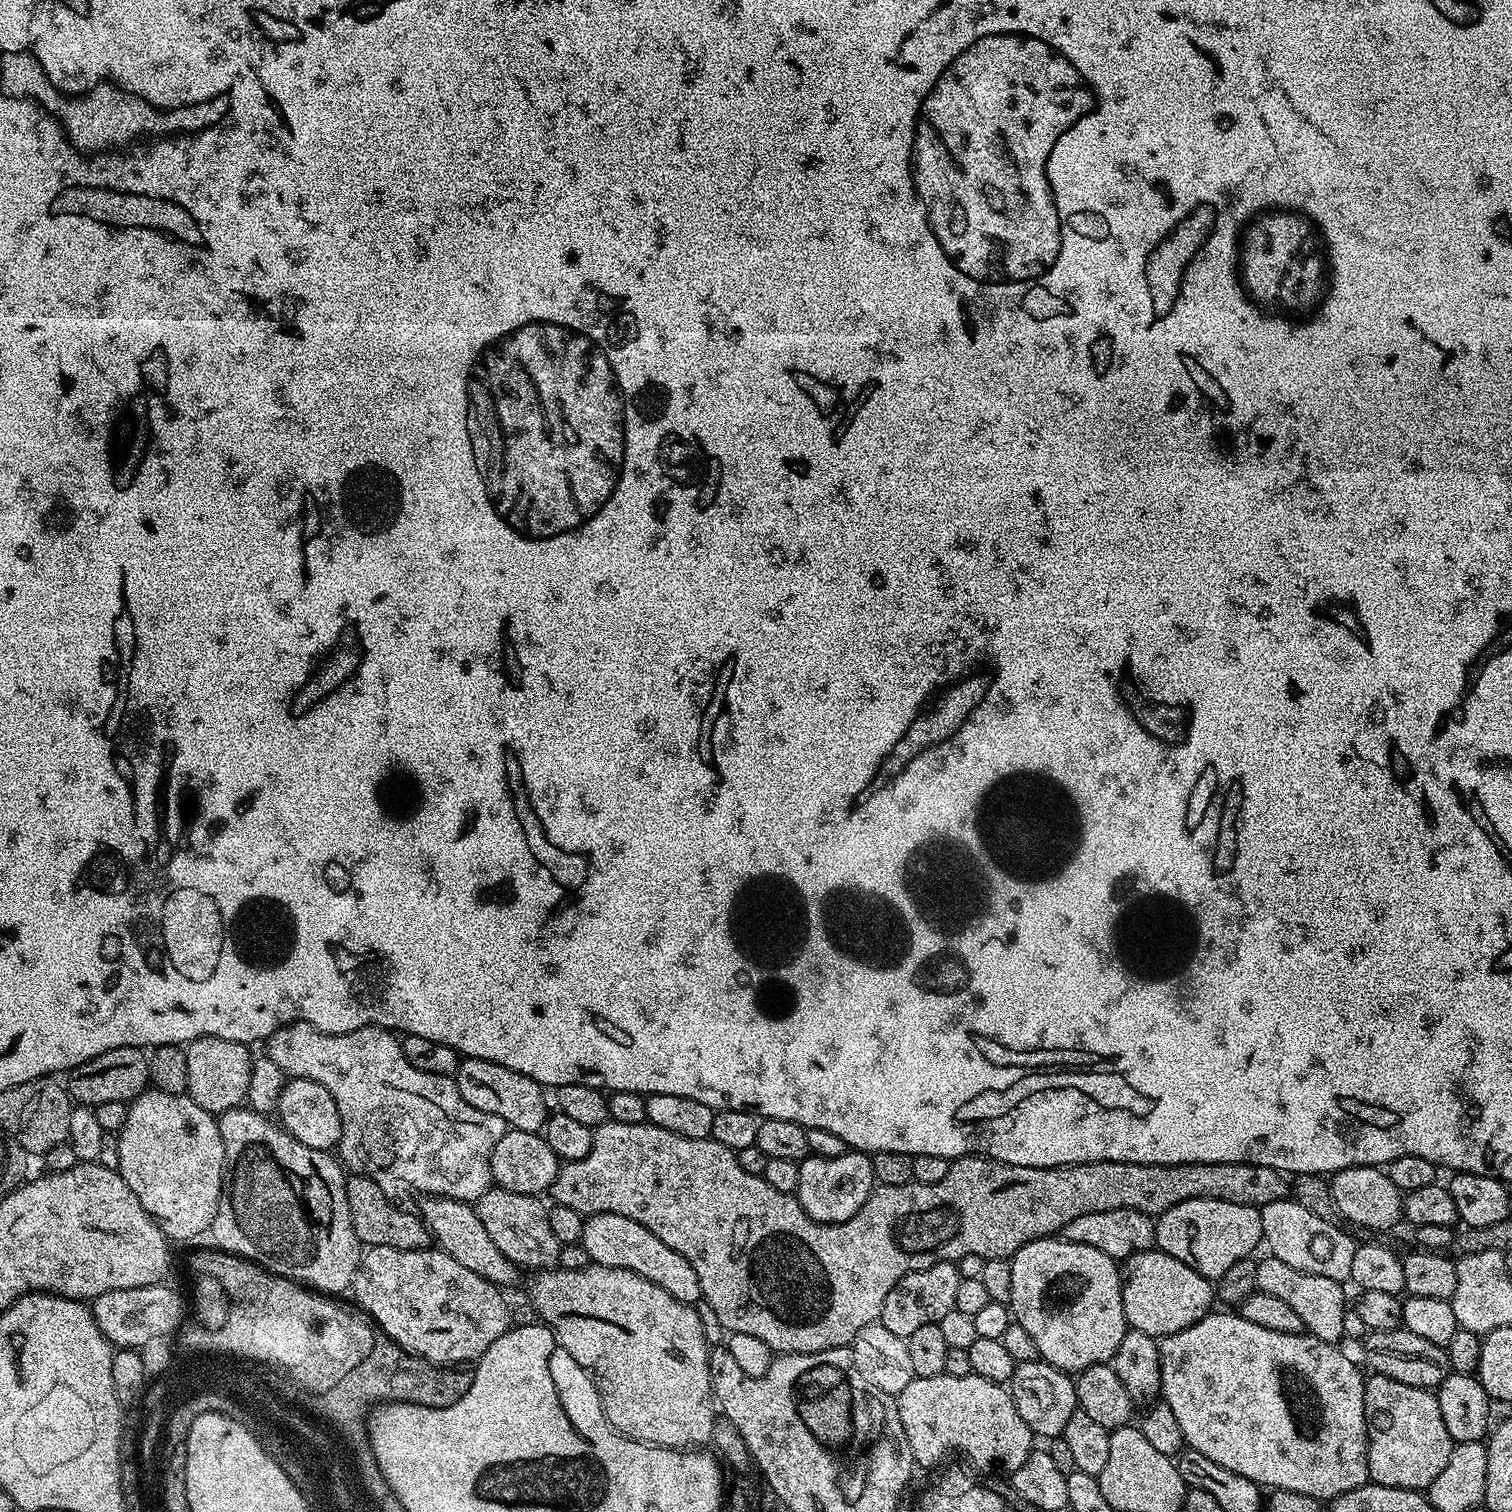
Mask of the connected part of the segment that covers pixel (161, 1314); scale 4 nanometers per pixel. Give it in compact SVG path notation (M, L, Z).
M161 1282L130 1290L110 1290L91 1301L92 1317L96 1319L96 1325L102 1330L109 1344L117 1349L140 1350L145 1346L155 1345L152 1343L163 1336L171 1337L179 1329L186 1316L186 1304L184 1308L179 1294L166 1285L167 1283Z

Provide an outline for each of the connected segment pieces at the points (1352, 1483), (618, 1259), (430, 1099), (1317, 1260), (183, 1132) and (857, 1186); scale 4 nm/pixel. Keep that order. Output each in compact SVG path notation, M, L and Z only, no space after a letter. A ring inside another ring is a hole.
M1213 1310L1194 1322L1194 1326L1159 1341L1162 1400L1170 1406L1170 1410L1174 1410L1174 1418L1178 1418L1178 1426L1182 1426L1185 1445L1198 1450L1198 1454L1206 1454L1210 1462L1218 1462L1218 1466L1226 1466L1226 1470L1234 1470L1234 1474L1242 1474L1242 1478L1250 1478L1250 1482L1265 1489L1306 1494L1321 1502L1330 1502L1338 1494L1346 1494L1346 1490L1354 1490L1369 1483L1368 1423L1364 1413L1365 1373L1360 1373L1355 1362L1346 1353L1339 1352L1341 1349L1337 1345L1322 1342L1317 1336L1278 1334L1278 1330L1265 1330L1262 1326L1254 1326L1254 1322L1246 1322L1246 1318L1235 1311L1220 1311L1224 1312Z
M613 1212L587 1217L579 1243L589 1254L591 1263L637 1272L642 1278L662 1286L662 1290L666 1290L683 1304L695 1305L701 1299L698 1274L694 1274L694 1266L690 1266L690 1262L686 1262L686 1258L682 1258L678 1250L666 1246L662 1238L650 1234L650 1230L642 1226L642 1222L634 1222L634 1218L626 1218Z
M293 1020L291 1024L284 1024L273 1036L268 1037L266 1047L268 1047L266 1056L278 1065L285 1077L318 1082L332 1094L342 1120L342 1134L336 1147L339 1159L349 1171L369 1177L378 1183L379 1188L388 1197L402 1200L402 1197L408 1194L418 1193L418 1196L450 1197L451 1200L466 1201L472 1204L480 1200L482 1194L488 1192L492 1187L490 1156L493 1154L494 1146L498 1146L498 1138L502 1138L502 1134L506 1131L506 1125L502 1122L502 1118L498 1118L498 1114L488 1114L485 1111L477 1110L466 1102L462 1094L459 1093L453 1077L426 1074L425 1071L417 1070L410 1062L406 1062L404 1045L398 1039L397 1033L386 1028L370 1027L359 1028L346 1034L326 1034L312 1024L307 1024L304 1020Z
M1291 1198L1275 1200L1264 1205L1260 1209L1260 1217L1262 1218L1262 1240L1266 1248L1268 1244L1267 1251L1274 1258L1282 1258L1282 1262L1286 1262L1286 1266L1294 1266L1294 1270L1302 1270L1306 1274L1322 1274L1322 1278L1334 1278L1341 1282L1347 1281L1351 1277L1357 1241L1351 1240L1339 1228L1339 1223L1326 1218L1318 1218L1318 1214L1310 1214L1310 1210L1306 1210L1306 1206L1302 1206Z
M145 1090L128 1104L127 1124L118 1132L120 1141L114 1144L118 1154L120 1176L134 1190L134 1198L142 1202L142 1210L156 1221L169 1241L192 1240L209 1231L218 1214L220 1197L224 1190L226 1165L222 1134L217 1117L202 1110L198 1102L189 1096L166 1094L155 1090Z
M849 1150L838 1158L809 1154L799 1166L795 1198L810 1218L823 1224L841 1224L846 1218L854 1218L874 1187L872 1157L863 1152Z

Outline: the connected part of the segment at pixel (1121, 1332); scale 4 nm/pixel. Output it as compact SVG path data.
M1045 1238L1035 1240L1029 1244L1023 1244L1010 1259L1012 1262L1010 1275L1013 1281L1010 1286L1010 1294L1012 1295L1010 1305L1011 1315L1014 1317L1015 1323L1020 1324L1022 1330L1026 1330L1026 1334L1030 1334L1030 1338L1034 1338L1037 1357L1069 1374L1078 1374L1095 1364L1107 1364L1111 1362L1118 1350L1118 1346L1122 1346L1122 1338L1130 1331L1128 1319L1122 1310L1122 1290L1124 1289L1124 1285L1122 1283L1122 1272L1118 1267L1117 1261L1110 1259L1106 1254L1102 1254L1102 1250L1098 1250L1094 1246L1075 1244L1063 1238Z

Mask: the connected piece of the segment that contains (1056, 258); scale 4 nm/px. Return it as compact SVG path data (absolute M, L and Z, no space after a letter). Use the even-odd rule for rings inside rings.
M1009 34L1007 36L987 36L978 38L974 46L970 46L954 62L950 62L947 70L940 75L938 82L924 99L920 108L920 119L916 121L916 143L914 145L914 179L916 193L924 203L928 215L928 224L932 233L938 238L942 250L952 259L958 270L979 284L1010 284L1012 282L1039 282L1044 276L1052 273L1052 268L1060 264L1060 256L1064 252L1064 219L1060 217L1060 199L1056 197L1056 188L1048 181L1048 159L1058 142L1058 138L1077 127L1085 119L1084 100L1074 93L1082 88L1080 72L1066 58L1054 51L1051 44L1042 42L1033 36Z

